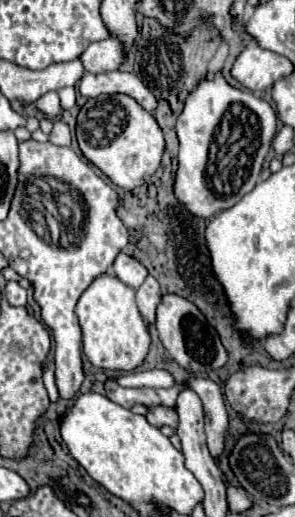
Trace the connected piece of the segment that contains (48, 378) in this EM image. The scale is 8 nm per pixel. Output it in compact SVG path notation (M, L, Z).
M53 362L47 363L44 366L43 382L47 388L48 396L51 402L56 402L59 398L54 371L55 365Z

